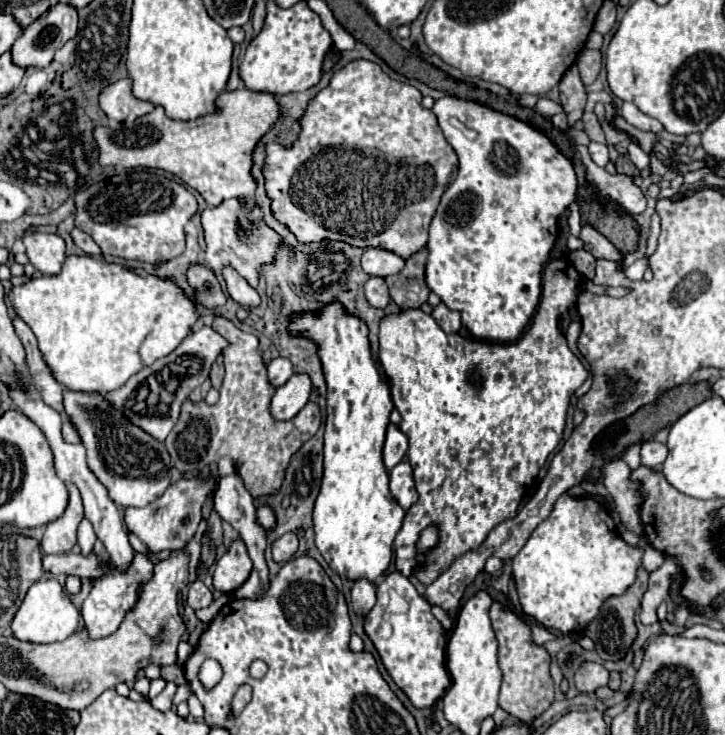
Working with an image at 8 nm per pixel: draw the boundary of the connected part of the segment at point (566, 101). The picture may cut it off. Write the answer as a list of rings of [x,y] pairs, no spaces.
[[[572,65],[566,71],[558,87],[560,87],[560,103],[564,107],[564,113],[568,115],[568,131],[570,131],[574,123],[582,119],[586,105],[586,91],[584,91],[584,83],[580,81],[576,65]]]

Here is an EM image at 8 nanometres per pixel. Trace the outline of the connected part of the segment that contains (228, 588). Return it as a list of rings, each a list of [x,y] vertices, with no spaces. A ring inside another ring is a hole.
[[[234,541],[228,553],[216,561],[214,569],[214,589],[230,595],[234,593],[250,575],[250,557],[242,541]]]

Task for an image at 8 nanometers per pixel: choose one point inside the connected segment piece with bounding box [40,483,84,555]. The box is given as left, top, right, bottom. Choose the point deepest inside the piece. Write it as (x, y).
(60, 536)

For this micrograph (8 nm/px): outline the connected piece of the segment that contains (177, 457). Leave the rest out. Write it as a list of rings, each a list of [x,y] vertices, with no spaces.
[[[222,317],[214,319],[212,329],[230,341],[222,353],[226,377],[224,385],[220,387],[220,399],[212,407],[206,405],[206,401],[192,403],[186,399],[182,403],[180,419],[174,425],[174,431],[166,437],[164,445],[174,467],[182,475],[196,475],[210,463],[216,463],[220,477],[238,471],[244,487],[254,499],[276,495],[282,487],[282,479],[292,455],[318,431],[320,409],[316,403],[306,403],[296,417],[288,421],[274,419],[270,415],[274,385],[268,381],[268,371],[258,351],[256,335],[238,329],[234,323]]]

